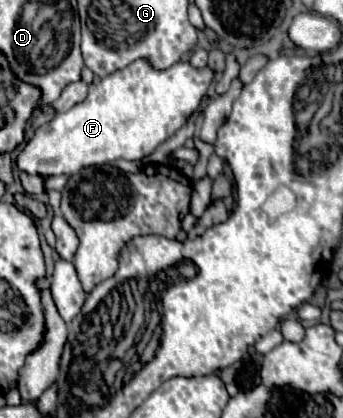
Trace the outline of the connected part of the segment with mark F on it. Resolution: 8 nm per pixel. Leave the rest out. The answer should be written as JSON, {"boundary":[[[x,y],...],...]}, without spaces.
{"boundary":[[[136,60],[130,66],[98,80],[90,86],[88,98],[68,112],[58,112],[50,124],[40,126],[30,142],[22,148],[18,154],[18,170],[26,174],[36,176],[60,176],[60,174],[74,174],[86,166],[100,166],[114,162],[118,158],[124,160],[142,160],[144,156],[150,156],[166,138],[170,138],[184,122],[190,118],[190,114],[198,108],[200,98],[208,92],[208,86],[214,78],[214,72],[206,66],[202,70],[192,68],[188,62],[178,62],[168,70],[154,70],[146,60]]]}

